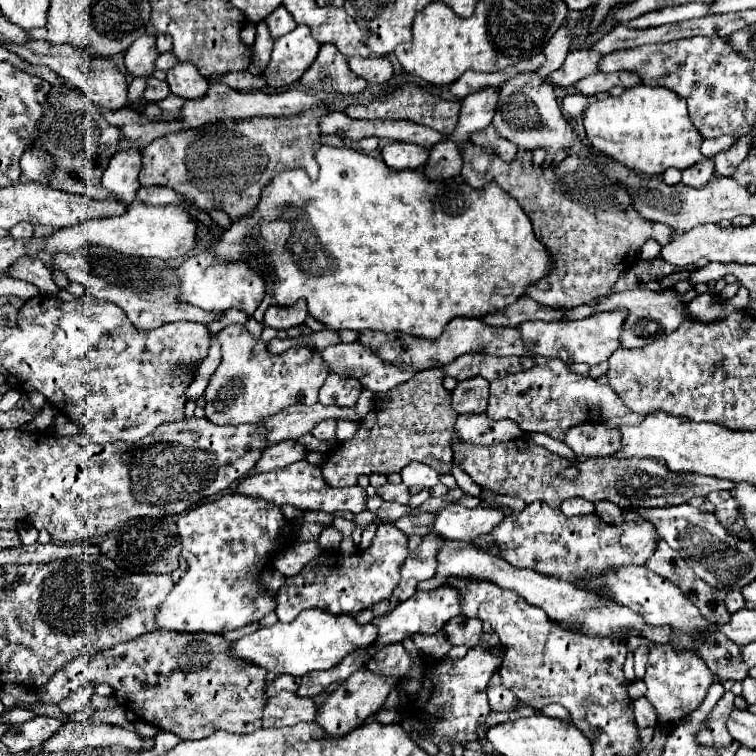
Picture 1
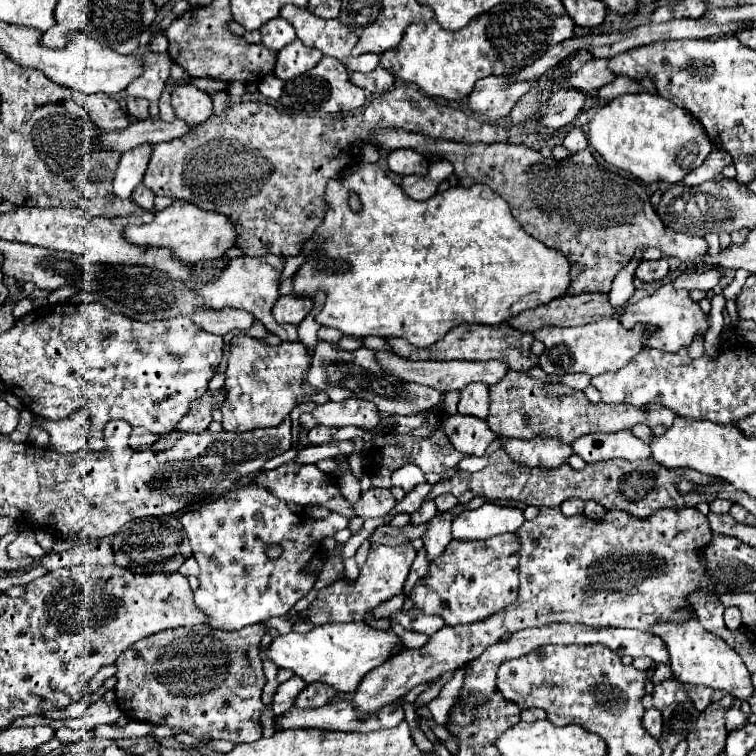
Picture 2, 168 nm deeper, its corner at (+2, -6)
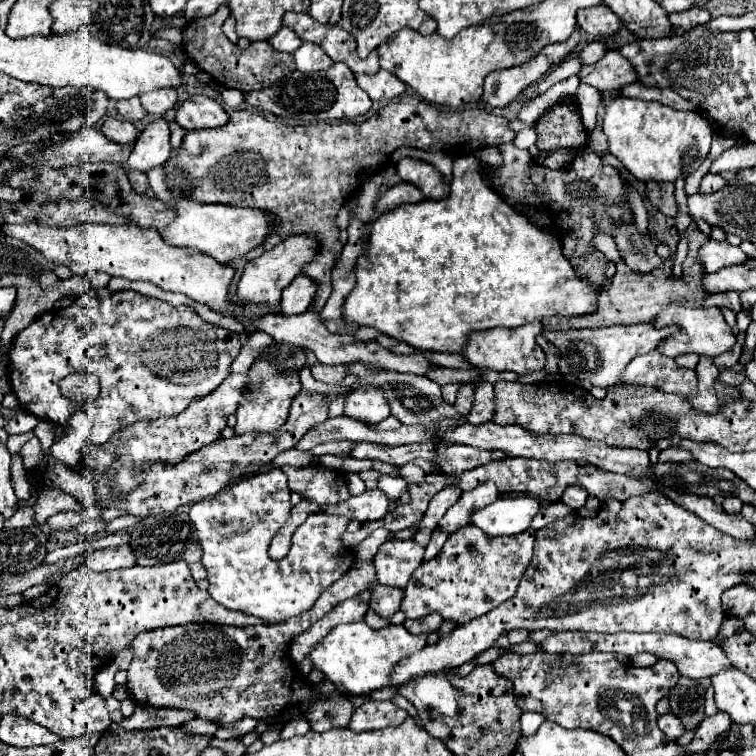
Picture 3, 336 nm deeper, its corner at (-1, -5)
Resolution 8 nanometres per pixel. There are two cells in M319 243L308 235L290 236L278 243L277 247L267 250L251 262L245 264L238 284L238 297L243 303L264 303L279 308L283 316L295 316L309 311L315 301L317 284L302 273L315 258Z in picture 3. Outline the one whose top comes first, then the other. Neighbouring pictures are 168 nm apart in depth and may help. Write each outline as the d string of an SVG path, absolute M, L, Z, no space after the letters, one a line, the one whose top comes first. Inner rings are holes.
M308 235L290 236L278 243L277 247L265 251L259 258L247 262L237 286L239 300L243 303L264 303L279 308L282 290L310 264L317 249L319 243Z
M300 273L282 290L279 312L283 316L295 316L309 311L315 301L317 284L306 274Z

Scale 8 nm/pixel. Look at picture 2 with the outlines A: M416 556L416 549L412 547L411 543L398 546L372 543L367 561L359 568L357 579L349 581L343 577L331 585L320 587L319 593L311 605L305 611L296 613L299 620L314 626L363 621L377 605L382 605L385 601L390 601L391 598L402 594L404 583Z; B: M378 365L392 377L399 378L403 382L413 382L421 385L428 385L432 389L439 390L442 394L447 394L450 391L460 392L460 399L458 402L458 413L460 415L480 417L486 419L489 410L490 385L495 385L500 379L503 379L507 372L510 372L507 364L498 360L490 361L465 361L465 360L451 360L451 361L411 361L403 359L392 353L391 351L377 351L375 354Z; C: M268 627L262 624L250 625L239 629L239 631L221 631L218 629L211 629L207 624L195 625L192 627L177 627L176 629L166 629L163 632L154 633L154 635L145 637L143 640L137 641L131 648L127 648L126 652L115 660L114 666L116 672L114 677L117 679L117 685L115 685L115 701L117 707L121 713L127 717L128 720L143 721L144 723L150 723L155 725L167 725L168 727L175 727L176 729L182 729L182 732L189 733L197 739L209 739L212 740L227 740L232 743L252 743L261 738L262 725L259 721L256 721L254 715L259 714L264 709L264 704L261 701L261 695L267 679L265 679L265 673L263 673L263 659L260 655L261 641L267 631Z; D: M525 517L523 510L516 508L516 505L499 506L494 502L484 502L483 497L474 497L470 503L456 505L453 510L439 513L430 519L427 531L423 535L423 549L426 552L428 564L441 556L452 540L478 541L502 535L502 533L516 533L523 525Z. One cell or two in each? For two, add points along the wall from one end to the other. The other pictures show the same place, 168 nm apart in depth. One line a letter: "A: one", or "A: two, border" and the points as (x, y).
A: one
B: two, border (488, 385), (484, 382), (475, 381), (468, 384), (460, 392)
C: one
D: two, border (484, 503), (477, 508), (459, 512), (451, 520), (450, 534), (452, 539)

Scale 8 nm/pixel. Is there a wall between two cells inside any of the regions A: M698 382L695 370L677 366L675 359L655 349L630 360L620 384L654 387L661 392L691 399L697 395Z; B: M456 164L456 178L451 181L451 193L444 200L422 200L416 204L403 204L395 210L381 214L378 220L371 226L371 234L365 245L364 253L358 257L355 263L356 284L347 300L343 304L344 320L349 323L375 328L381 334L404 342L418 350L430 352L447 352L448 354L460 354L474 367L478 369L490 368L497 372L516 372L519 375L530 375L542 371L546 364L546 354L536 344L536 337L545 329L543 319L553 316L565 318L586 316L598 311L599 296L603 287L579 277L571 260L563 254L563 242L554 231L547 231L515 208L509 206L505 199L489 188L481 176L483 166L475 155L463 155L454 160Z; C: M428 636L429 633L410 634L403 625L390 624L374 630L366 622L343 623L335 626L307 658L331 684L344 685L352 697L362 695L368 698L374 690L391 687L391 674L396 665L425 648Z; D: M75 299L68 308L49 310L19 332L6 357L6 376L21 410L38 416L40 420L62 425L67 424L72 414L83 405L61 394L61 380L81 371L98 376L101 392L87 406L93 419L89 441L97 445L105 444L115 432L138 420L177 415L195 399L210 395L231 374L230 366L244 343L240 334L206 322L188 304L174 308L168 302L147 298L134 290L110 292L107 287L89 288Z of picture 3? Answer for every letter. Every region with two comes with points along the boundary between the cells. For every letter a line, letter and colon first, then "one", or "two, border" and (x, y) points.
A: one
B: two, border (542, 321), (535, 320), (516, 327), (499, 326), (474, 331), (468, 337), (461, 354)
C: one
D: one

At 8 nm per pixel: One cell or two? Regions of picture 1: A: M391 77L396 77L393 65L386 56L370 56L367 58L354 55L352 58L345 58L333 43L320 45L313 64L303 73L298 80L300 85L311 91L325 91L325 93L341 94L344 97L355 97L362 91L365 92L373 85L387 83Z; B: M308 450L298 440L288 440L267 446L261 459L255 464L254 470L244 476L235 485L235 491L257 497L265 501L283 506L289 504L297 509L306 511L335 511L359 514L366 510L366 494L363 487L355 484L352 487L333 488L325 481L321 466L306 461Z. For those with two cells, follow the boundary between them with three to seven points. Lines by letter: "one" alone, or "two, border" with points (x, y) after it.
A: two, border (348, 58), (348, 66), (369, 86)
B: two, border (305, 459), (291, 462), (286, 466), (277, 467), (273, 470), (252, 471)

